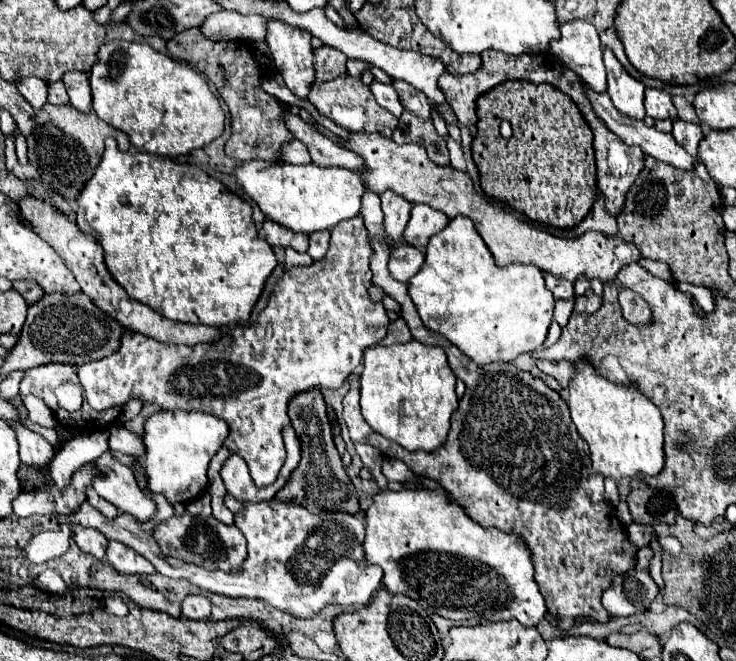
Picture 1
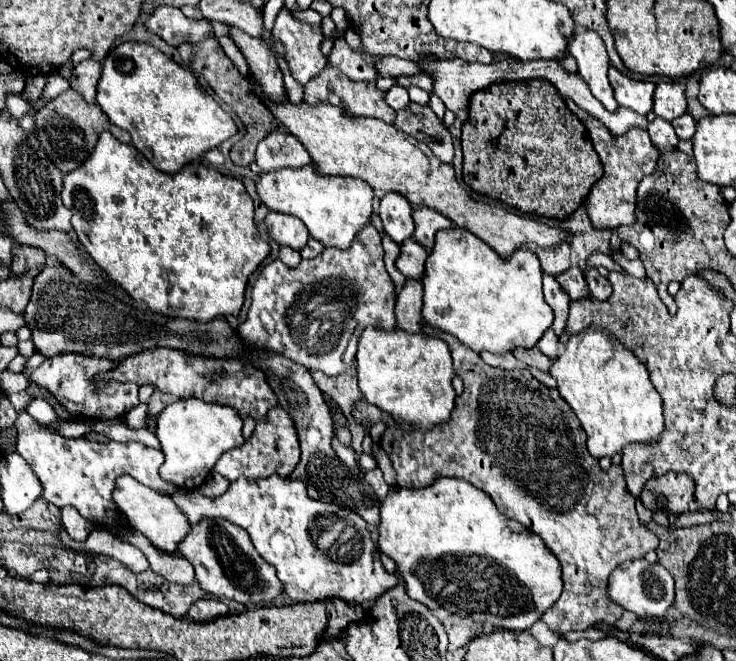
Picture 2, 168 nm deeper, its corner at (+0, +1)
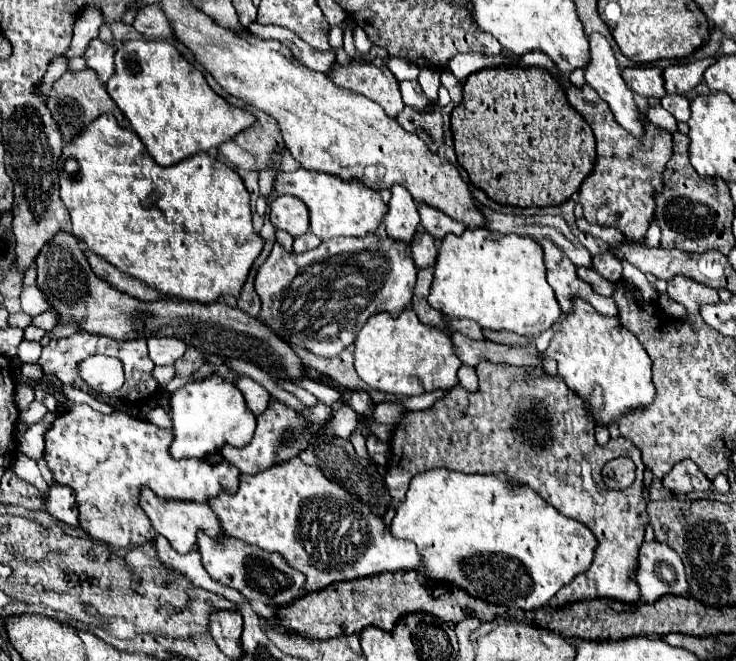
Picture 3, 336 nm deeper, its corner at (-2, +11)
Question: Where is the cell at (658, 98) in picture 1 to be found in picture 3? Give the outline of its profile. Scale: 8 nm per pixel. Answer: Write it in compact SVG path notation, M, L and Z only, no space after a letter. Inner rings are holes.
M707 57L707 59L697 59L691 61L687 65L671 65L663 71L665 77L665 85L667 85L667 93L677 93L683 95L687 91L691 91L701 79L703 79L703 71L715 61L717 57Z

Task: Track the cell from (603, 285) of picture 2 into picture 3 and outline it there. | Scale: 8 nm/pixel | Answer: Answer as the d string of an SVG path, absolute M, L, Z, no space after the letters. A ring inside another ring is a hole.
M609 251L603 253L603 255L595 255L595 257L593 257L593 269L595 269L599 275L603 275L605 279L613 281L613 283L617 283L617 281L623 279L623 275L621 275L621 271L623 271L621 261L619 261L617 257L611 257Z

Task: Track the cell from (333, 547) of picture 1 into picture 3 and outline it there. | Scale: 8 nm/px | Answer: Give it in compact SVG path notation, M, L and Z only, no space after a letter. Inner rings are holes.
M299 457L287 461L281 467L265 469L257 475L241 475L241 485L235 495L221 493L209 501L209 507L217 513L223 529L245 541L247 545L257 545L263 551L273 551L283 555L287 565L305 573L307 591L319 591L335 581L353 581L359 577L369 577L385 571L411 571L421 567L421 557L413 543L395 539L387 529L383 517L371 513L365 505L355 501L343 487L335 485L317 465L305 465Z

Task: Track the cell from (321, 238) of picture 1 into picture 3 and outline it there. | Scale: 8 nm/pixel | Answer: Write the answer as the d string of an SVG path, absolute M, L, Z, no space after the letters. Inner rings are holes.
M309 231L307 235L299 235L299 237L295 237L295 243L293 243L293 253L305 253L305 251L309 251L309 249L315 249L317 245L319 245L321 241Z

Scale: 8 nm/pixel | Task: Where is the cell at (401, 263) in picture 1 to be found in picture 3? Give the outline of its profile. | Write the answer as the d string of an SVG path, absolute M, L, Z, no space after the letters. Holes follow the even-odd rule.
M419 229L411 241L411 251L413 251L413 259L415 259L415 265L419 269L423 267L433 267L435 265L435 257L437 257L437 243L435 239Z

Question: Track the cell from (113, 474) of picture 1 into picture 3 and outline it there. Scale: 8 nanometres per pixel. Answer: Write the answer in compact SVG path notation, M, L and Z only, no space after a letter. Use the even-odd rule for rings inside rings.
M143 489L141 491L141 499L139 499L143 511L147 513L147 517L151 519L155 531L159 535L163 535L171 547L177 553L189 553L193 549L197 549L197 533L203 531L213 539L221 539L225 535L223 527L219 525L215 513L211 507L207 507L205 503L187 503L187 501L163 501L159 497L155 497L155 493L151 489Z

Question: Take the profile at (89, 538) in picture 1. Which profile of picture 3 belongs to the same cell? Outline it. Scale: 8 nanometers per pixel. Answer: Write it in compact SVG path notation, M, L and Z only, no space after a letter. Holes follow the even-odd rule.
M53 483L49 487L47 497L45 497L45 511L49 515L53 515L55 519L61 519L63 523L71 525L71 527L79 525L77 507L75 507L75 493L67 485Z

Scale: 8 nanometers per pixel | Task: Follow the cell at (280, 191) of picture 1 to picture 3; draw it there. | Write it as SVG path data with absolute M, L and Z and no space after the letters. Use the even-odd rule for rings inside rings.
M297 169L293 173L281 171L275 179L275 191L277 195L295 195L299 197L307 207L311 215L311 231L321 239L331 237L363 237L367 233L375 233L375 229L385 221L387 205L383 203L379 191L371 191L359 181L341 181L335 175L309 171L309 169Z

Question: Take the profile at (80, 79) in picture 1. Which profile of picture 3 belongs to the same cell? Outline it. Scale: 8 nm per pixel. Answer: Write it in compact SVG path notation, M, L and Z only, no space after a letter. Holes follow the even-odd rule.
M93 39L89 49L85 51L85 59L87 59L87 67L97 71L99 79L103 83L109 81L109 77L113 75L113 57L115 57L117 47L113 43L105 43L101 39Z

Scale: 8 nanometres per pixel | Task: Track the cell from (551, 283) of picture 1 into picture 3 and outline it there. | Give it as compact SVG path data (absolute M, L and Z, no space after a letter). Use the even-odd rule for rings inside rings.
M579 267L579 269L577 269L577 275L579 275L579 279L587 281L587 283L589 283L589 285L599 293L599 295L603 295L603 297L611 297L613 291L615 291L615 283L607 281L605 277L601 277L595 269Z

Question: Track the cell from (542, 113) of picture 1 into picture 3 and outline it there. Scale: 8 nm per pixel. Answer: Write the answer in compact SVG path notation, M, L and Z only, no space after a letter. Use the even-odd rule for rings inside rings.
M497 67L497 69L483 69L483 71L475 71L467 77L465 85L463 85L463 101L453 109L451 113L451 131L453 131L453 145L455 145L455 153L457 153L457 161L459 165L469 173L469 181L479 187L481 191L485 191L493 201L501 203L501 205L511 205L511 207L547 207L547 205L561 205L563 201L571 199L577 191L579 185L583 183L583 179L591 173L593 163L595 163L595 137L591 127L587 125L587 121L569 105L565 91L561 89L559 81L545 69L539 67L531 67L531 69L505 69L505 67Z

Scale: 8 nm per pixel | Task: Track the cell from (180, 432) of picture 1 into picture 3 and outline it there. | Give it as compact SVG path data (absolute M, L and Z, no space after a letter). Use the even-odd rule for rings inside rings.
M217 375L187 383L185 387L177 389L171 397L171 417L175 439L169 453L175 459L201 459L219 451L225 443L245 447L255 431L255 415L247 407L237 385L233 381L223 381L223 377Z

